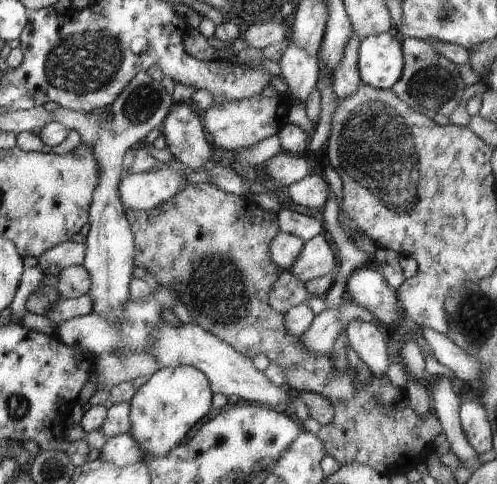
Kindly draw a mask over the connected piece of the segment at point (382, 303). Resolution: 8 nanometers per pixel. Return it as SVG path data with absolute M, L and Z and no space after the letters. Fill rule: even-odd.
M360 267L350 273L345 286L346 297L369 310L379 322L390 324L400 316L396 292L386 280L368 267Z

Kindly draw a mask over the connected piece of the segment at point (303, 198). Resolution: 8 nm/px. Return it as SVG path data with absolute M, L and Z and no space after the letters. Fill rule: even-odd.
M318 174L301 178L300 181L288 187L288 192L292 202L298 207L306 206L306 208L320 210L329 200L328 184Z

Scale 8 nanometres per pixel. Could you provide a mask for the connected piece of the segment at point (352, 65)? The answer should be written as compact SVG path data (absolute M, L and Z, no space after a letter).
M353 32L341 65L332 74L332 90L339 100L356 93L361 84L360 68L357 66L360 45L361 38Z

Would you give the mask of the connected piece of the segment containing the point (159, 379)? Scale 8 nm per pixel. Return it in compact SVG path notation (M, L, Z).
M164 367L154 372L129 402L131 425L128 433L141 447L142 461L149 464L153 459L168 457L171 451L184 443L192 426L212 410L210 400L212 387L208 384L208 376L197 367Z

